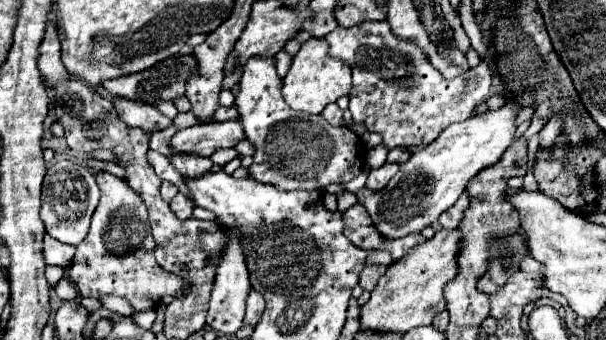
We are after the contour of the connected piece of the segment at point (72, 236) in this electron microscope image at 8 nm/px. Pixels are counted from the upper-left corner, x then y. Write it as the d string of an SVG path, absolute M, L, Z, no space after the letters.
M70 160L54 162L46 170L44 184L42 184L40 218L46 226L46 232L64 244L72 244L72 246L80 244L88 234L90 218L94 214L94 208L98 206L98 200L100 200L100 190L96 178L86 166L80 166Z

